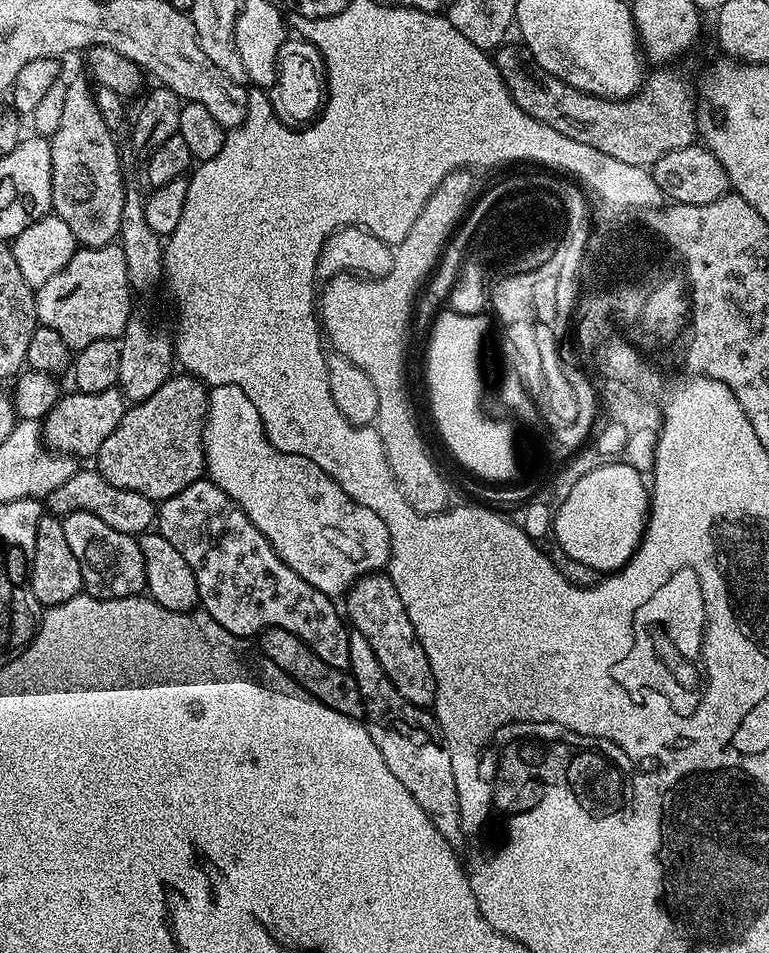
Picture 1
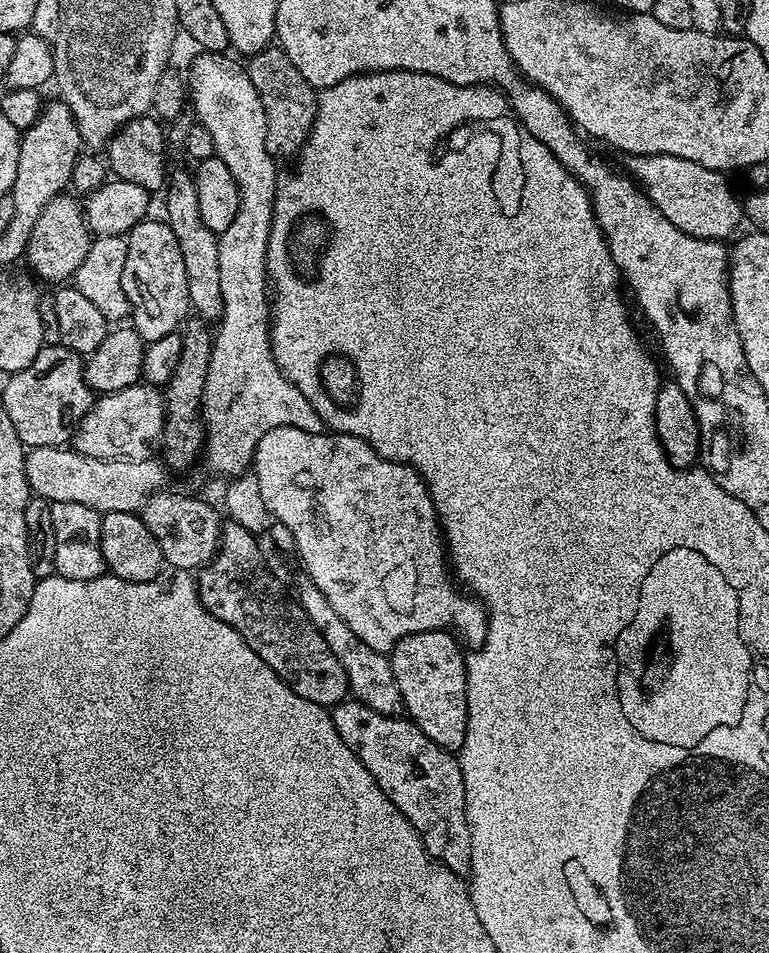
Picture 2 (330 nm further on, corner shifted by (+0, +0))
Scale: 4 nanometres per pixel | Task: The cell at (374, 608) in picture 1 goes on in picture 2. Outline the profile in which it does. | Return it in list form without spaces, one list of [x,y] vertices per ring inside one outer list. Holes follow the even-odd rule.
[[[426,630],[418,634],[410,634],[402,638],[391,650],[390,659],[394,678],[398,678],[398,690],[402,690],[402,702],[405,713],[413,724],[417,724],[438,746],[447,752],[459,753],[462,742],[466,738],[466,722],[468,721],[468,707],[466,706],[466,663],[465,653],[460,653],[462,644],[451,631]]]

